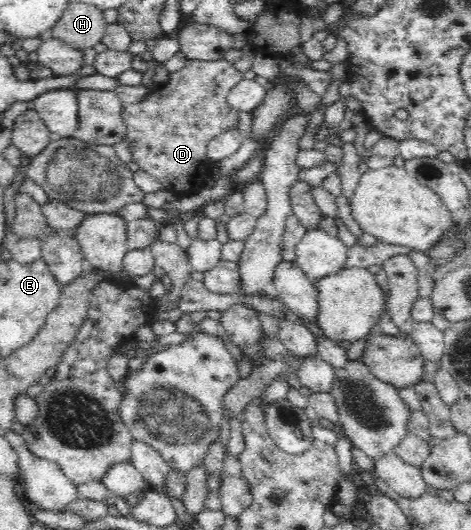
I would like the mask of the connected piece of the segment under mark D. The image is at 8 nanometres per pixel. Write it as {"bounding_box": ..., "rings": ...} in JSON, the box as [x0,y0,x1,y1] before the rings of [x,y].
{"bounding_box":[123,60,244,199],"rings":[[[188,60],[186,66],[170,74],[169,82],[151,91],[145,100],[125,104],[123,123],[126,126],[124,140],[130,144],[132,157],[139,168],[152,174],[161,182],[163,189],[178,199],[201,190],[209,178],[210,158],[207,156],[208,144],[221,134],[239,125],[238,111],[227,102],[229,92],[244,80],[243,74],[235,69],[235,64],[227,60]]]}

